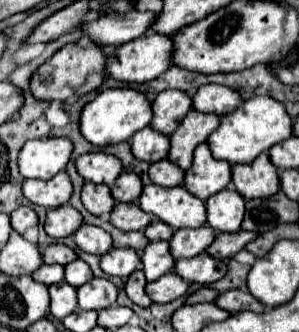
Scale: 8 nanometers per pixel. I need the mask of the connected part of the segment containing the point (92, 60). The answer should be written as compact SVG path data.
M66 44L32 74L30 94L36 100L46 100L46 102L54 102L54 100L66 102L72 96L84 96L96 90L106 78L104 64L106 64L106 52L100 46L90 44L88 48L82 48L80 44Z

